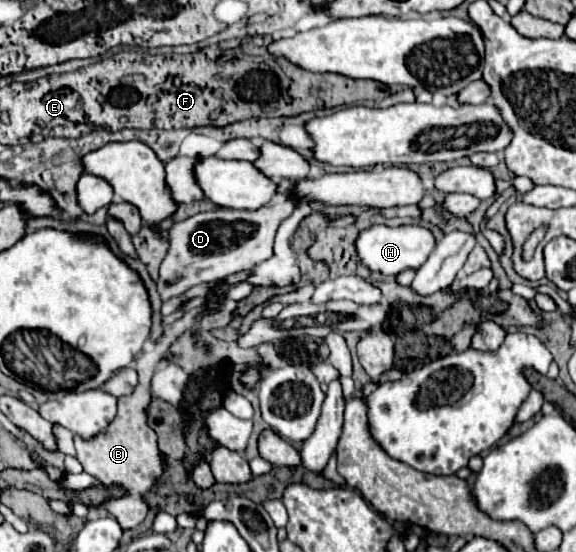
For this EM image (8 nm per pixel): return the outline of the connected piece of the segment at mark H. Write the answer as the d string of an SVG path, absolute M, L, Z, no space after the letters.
M374 224L368 228L362 228L356 236L356 254L360 262L370 270L370 272L380 272L384 276L398 276L406 270L418 270L426 260L428 254L436 248L436 238L432 230L416 224L404 224L390 228L386 224Z

